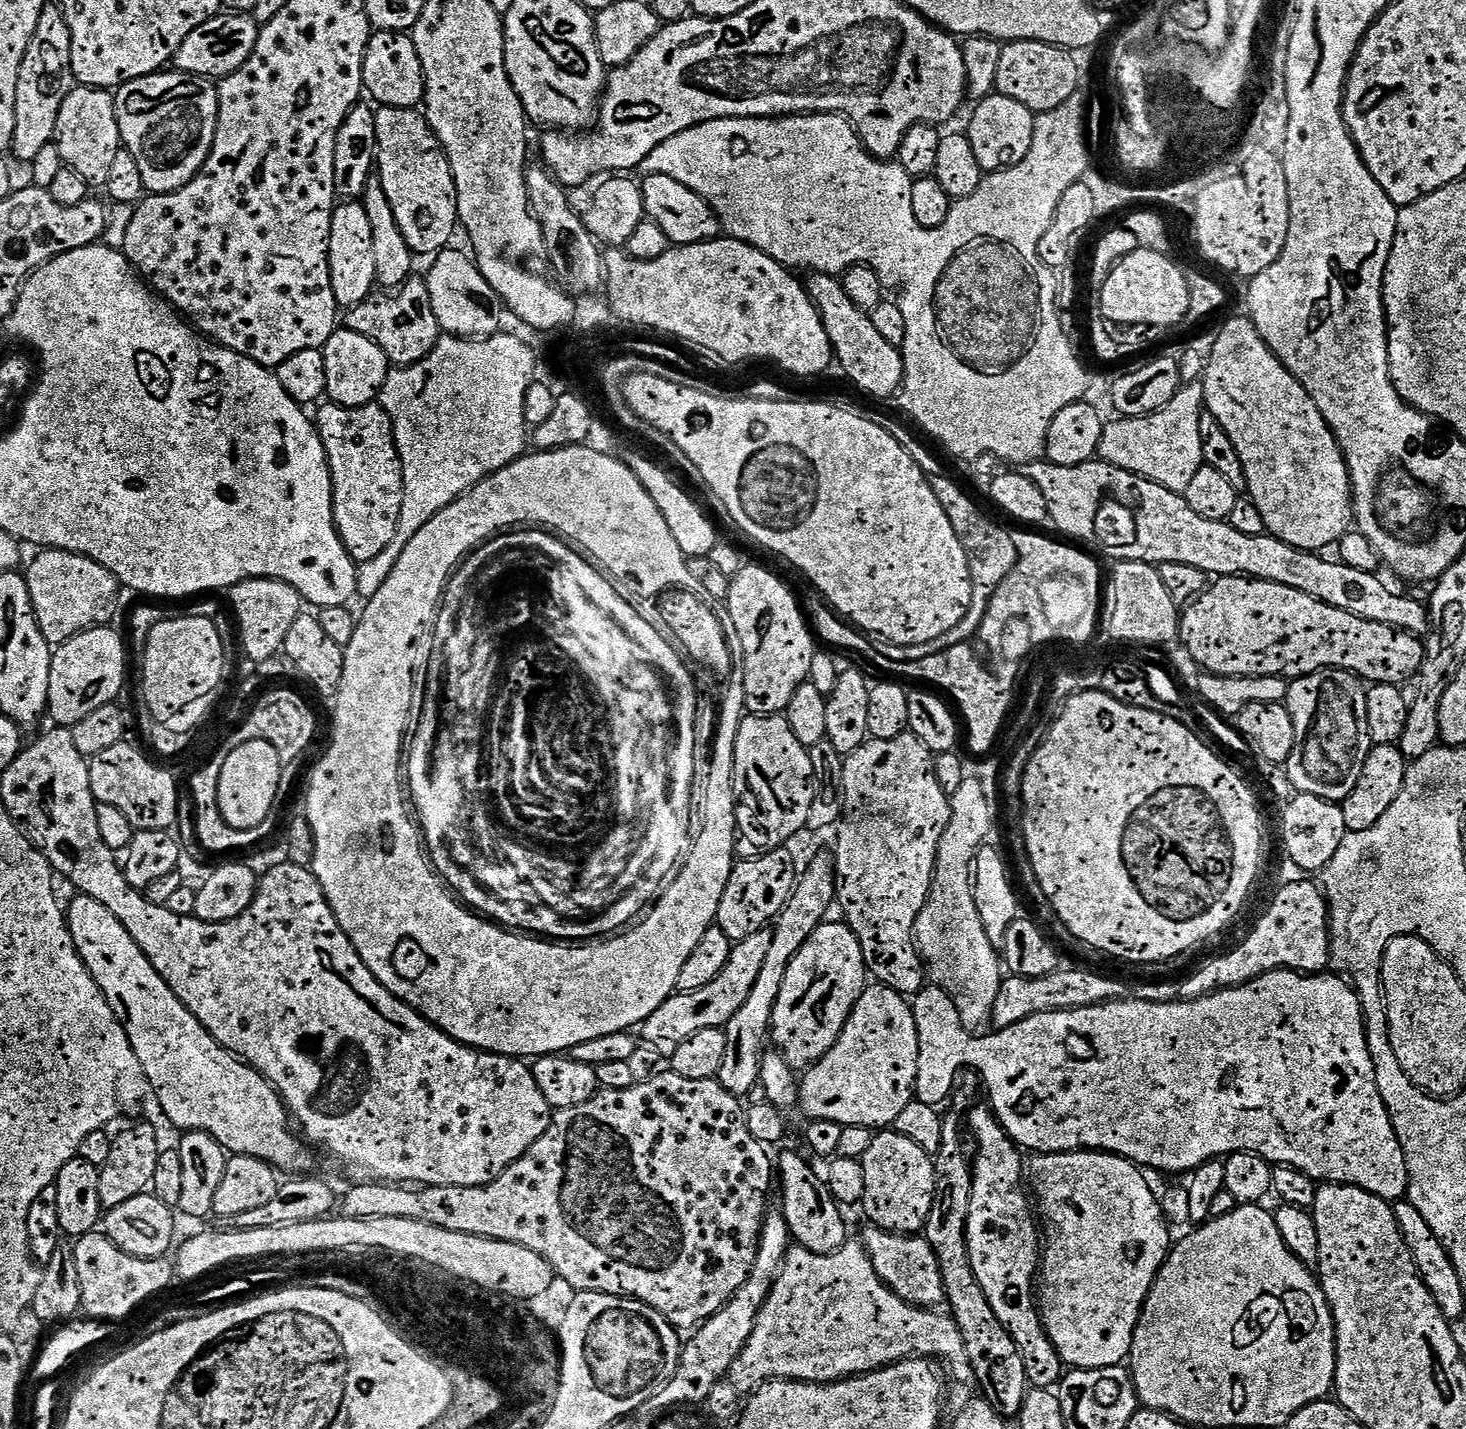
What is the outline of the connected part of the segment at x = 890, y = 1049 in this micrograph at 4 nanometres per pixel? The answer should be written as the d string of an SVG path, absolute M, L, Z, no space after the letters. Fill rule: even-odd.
M876 982L865 987L864 993L858 998L858 1002L854 1006L854 1010L850 1014L850 1018L846 1022L846 1026L842 1030L842 1034L838 1038L838 1042L834 1042L834 1046L829 1050L821 1060L813 1064L799 1077L798 1089L799 1111L804 1111L808 1115L809 1121L829 1120L830 1122L838 1122L842 1125L861 1124L873 1130L883 1129L885 1126L895 1125L898 1114L902 1114L902 1110L906 1110L906 1106L914 1098L916 1091L916 1075L918 1074L918 1030L914 1026L914 1014L912 1013L911 1003L901 993L895 992L893 988L887 988L885 984Z

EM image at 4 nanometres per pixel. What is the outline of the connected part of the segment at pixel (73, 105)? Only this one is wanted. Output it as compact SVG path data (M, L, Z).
M87 86L73 87L60 107L54 143L60 148L65 165L82 174L90 186L107 185L110 166L122 150L113 93Z

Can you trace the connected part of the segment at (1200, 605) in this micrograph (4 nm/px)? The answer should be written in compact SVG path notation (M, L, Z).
M1222 576L1213 579L1208 587L1205 588L1203 594L1183 609L1178 640L1179 643L1184 643L1184 648L1188 651L1187 659L1191 663L1198 665L1203 671L1211 672L1213 676L1282 676L1295 678L1309 676L1311 672L1320 672L1323 668L1341 668L1343 672L1350 672L1354 676L1359 676L1361 681L1367 682L1369 685L1403 685L1403 680L1412 680L1419 673L1420 668L1423 666L1425 654L1425 645L1419 635L1403 632L1401 628L1395 628L1382 622L1372 622L1366 618L1358 618L1346 610L1338 610L1334 606L1323 604L1321 600L1302 594L1290 586L1282 586L1269 580L1253 580L1247 576Z

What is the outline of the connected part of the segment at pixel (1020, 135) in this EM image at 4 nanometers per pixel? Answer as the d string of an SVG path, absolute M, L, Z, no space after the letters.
M993 94L979 101L972 112L972 121L968 124L966 135L970 146L974 146L974 155L978 157L978 166L982 166L985 174L1003 172L1006 168L1013 168L1026 154L1030 154L1030 142L1034 142L1034 126L1036 116L1022 102L1014 102L1014 98L1006 98L999 94Z

